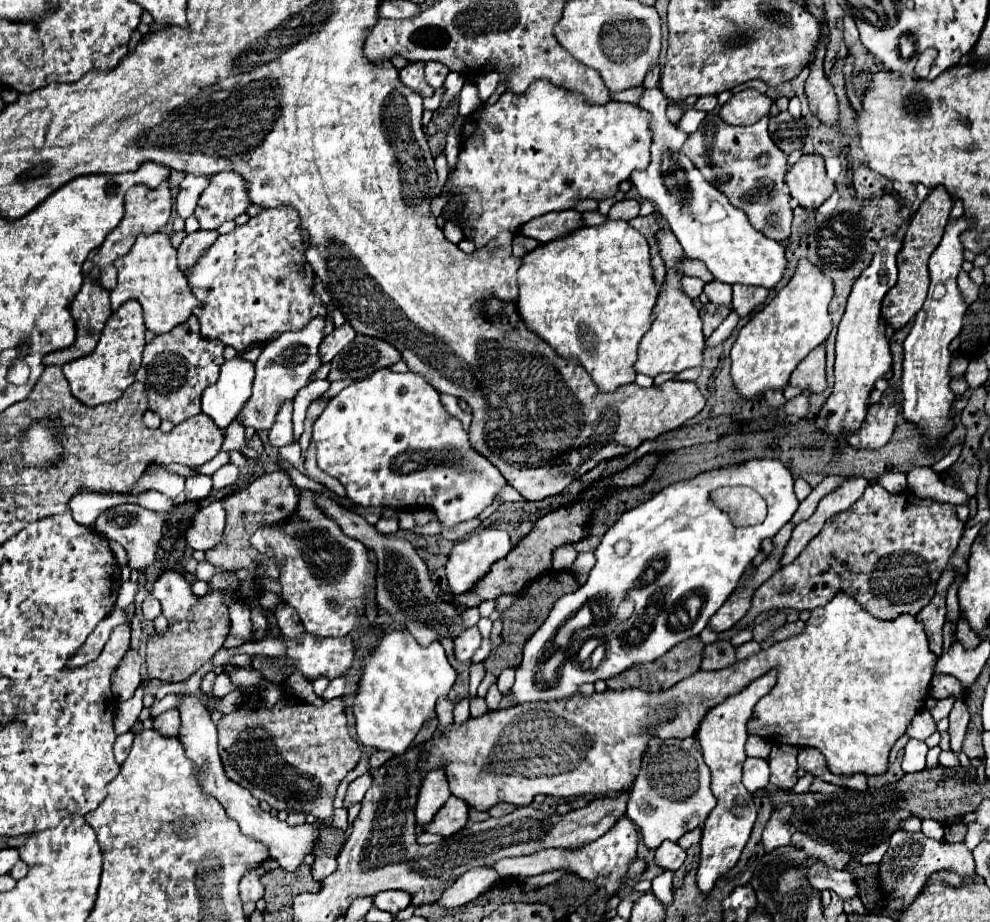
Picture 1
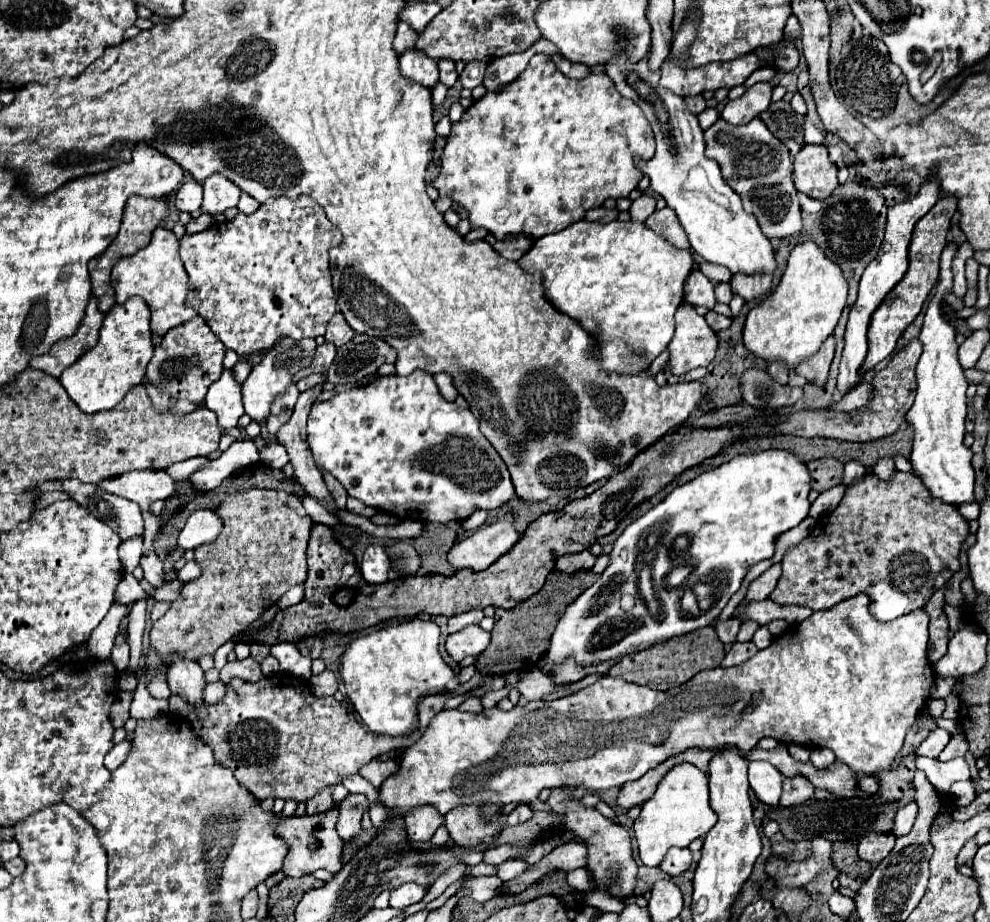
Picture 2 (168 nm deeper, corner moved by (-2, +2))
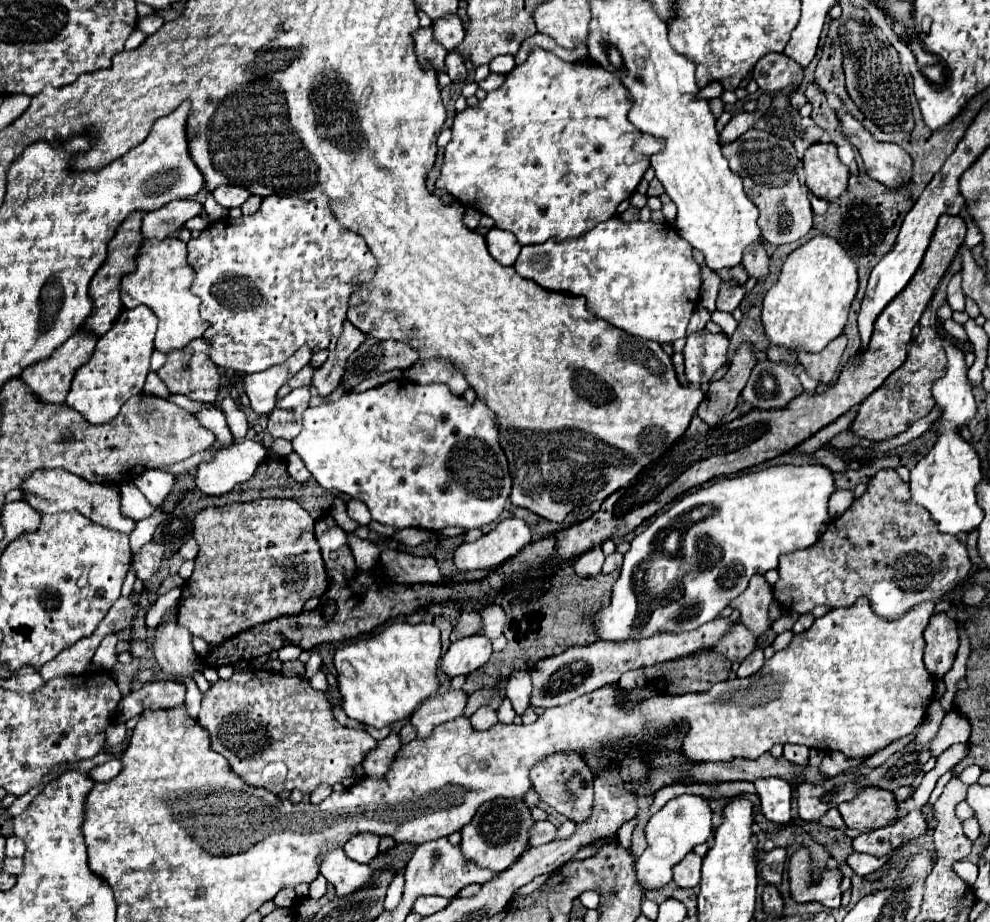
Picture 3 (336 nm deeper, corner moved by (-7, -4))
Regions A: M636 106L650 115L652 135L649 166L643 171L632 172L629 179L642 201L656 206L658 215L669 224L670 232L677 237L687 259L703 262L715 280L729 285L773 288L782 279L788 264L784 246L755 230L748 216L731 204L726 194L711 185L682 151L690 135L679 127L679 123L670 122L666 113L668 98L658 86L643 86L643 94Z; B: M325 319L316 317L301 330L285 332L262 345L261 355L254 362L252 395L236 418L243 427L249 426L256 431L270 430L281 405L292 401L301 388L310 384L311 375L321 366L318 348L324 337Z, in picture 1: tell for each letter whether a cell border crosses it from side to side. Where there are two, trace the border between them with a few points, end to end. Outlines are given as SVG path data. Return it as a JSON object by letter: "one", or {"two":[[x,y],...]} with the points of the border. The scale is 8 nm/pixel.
{"A":"one","B":"one"}

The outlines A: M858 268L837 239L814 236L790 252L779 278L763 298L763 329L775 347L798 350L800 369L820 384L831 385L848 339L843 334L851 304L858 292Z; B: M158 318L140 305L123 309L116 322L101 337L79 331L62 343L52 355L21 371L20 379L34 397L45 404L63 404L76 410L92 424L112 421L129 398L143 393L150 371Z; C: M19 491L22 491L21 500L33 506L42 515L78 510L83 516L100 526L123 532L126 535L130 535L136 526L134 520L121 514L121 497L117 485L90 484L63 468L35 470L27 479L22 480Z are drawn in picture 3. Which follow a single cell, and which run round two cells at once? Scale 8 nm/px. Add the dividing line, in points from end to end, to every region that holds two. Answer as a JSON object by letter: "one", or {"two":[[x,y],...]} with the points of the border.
{"A":{"two":[[842,334],[834,337],[819,351],[798,350]]},"B":{"two":[[99,337],[95,341],[93,351],[87,360],[73,373],[65,402]]},"C":"one"}

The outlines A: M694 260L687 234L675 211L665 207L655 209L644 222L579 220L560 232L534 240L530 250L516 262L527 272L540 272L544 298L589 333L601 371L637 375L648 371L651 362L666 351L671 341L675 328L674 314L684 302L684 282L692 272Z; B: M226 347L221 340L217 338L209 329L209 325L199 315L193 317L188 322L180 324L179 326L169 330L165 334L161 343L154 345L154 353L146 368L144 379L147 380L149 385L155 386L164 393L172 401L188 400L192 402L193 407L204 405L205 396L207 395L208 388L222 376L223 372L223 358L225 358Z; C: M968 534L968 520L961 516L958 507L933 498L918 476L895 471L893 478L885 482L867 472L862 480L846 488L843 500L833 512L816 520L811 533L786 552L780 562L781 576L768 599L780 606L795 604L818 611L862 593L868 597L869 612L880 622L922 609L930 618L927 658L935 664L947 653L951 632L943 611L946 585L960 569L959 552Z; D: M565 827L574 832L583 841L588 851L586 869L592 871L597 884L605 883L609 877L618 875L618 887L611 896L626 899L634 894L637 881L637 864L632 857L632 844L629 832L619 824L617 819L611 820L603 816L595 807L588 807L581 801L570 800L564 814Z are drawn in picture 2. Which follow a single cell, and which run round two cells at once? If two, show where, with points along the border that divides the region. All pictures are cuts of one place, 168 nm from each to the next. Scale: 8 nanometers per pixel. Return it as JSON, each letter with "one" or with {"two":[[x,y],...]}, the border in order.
{"A":{"two":[[643,223],[677,249],[689,249]]},"B":"one","C":{"two":[[945,587],[942,586],[937,589],[921,608]]},"D":"one"}

